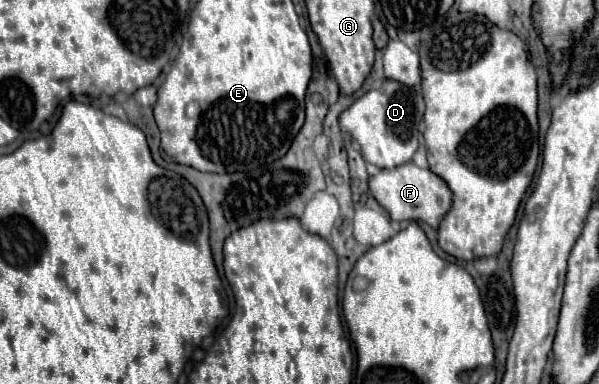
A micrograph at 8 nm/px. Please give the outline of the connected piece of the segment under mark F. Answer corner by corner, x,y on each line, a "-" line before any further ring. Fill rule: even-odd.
413,162
405,166
397,166
393,170
381,170
377,176
369,178
369,190
375,200
389,212
389,216
397,222
401,220
415,220
425,222
431,228
439,228
445,214
451,210
453,192
449,190
447,182
433,174
431,170
419,168

